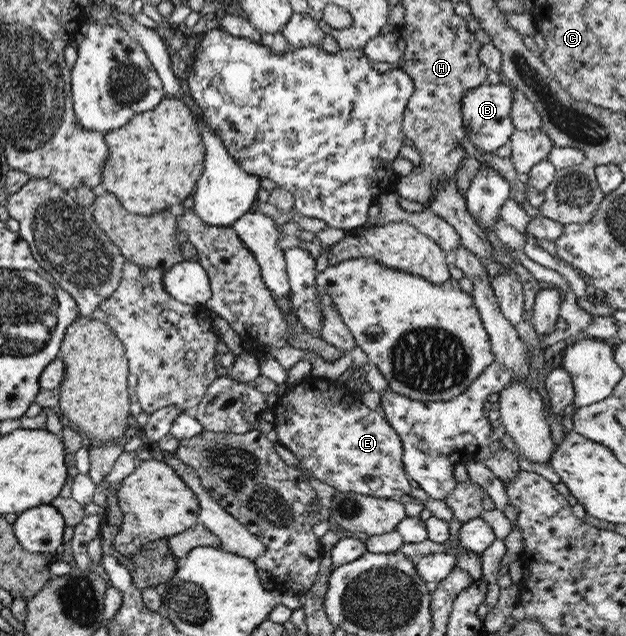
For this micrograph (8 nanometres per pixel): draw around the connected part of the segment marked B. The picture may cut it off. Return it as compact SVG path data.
M502 80L496 84L484 82L480 86L467 90L462 95L460 110L465 139L476 146L478 150L482 152L495 152L496 148L500 148L502 144L508 143L509 136L514 130L509 117L513 92L512 86Z

